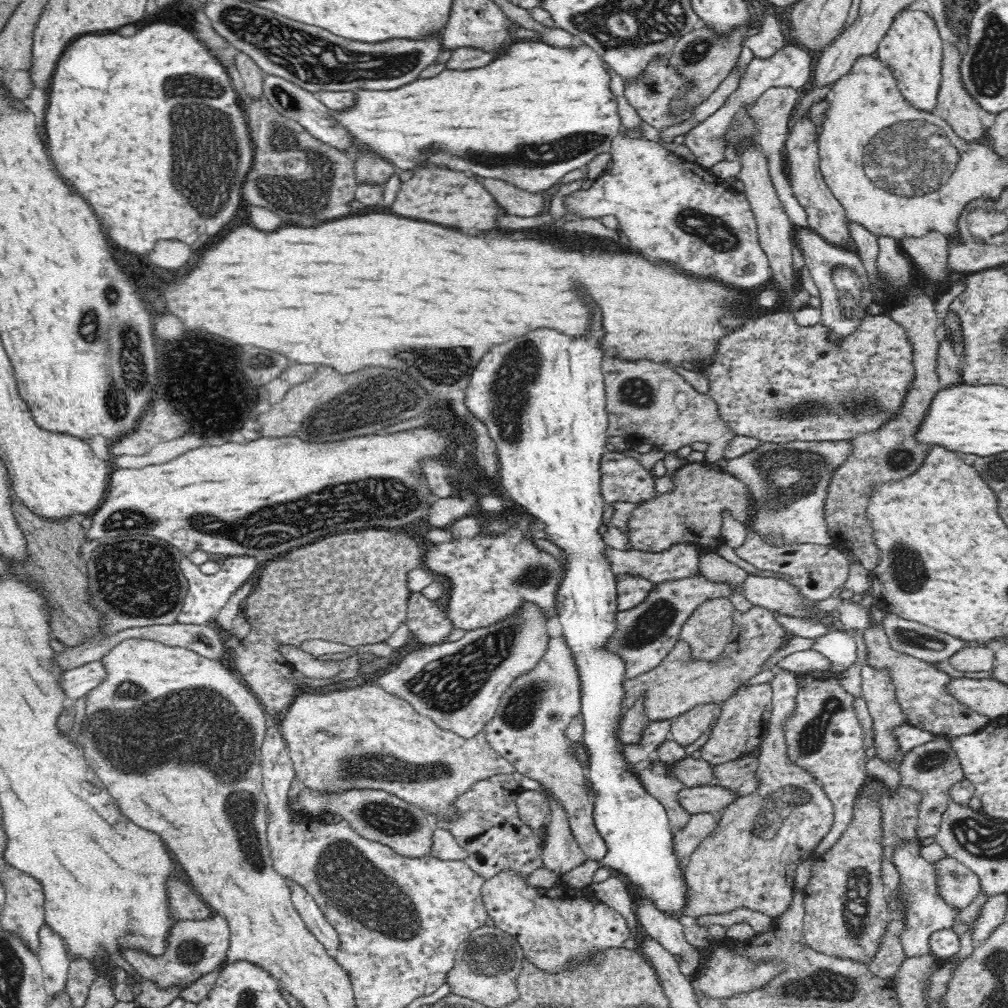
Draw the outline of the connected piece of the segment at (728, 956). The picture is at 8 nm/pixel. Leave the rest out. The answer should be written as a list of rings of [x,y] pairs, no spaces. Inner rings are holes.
[[[716,947],[712,958],[706,962],[706,972],[698,976],[693,984],[695,993],[704,993],[708,997],[716,999],[729,998],[737,993],[748,993],[750,990],[765,986],[770,980],[779,976],[784,971],[784,964],[776,962],[762,962],[753,964],[748,957],[743,957],[740,953],[726,951],[724,947]]]

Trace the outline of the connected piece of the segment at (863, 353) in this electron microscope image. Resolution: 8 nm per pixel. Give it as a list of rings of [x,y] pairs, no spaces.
[[[780,310],[778,313],[770,313],[757,319],[748,321],[743,328],[728,333],[724,338],[720,338],[720,348],[716,348],[716,358],[711,364],[706,366],[702,374],[708,377],[708,395],[716,401],[716,409],[720,419],[732,429],[735,435],[752,436],[761,442],[784,442],[792,441],[850,441],[856,435],[870,432],[880,428],[884,422],[888,422],[896,412],[902,408],[902,400],[906,394],[906,388],[912,384],[914,367],[912,367],[912,347],[908,342],[908,337],[904,333],[904,328],[900,327],[895,320],[886,315],[867,314],[860,320],[858,328],[848,334],[842,340],[831,340],[829,330],[822,323],[814,326],[801,326],[794,315],[787,310]]]

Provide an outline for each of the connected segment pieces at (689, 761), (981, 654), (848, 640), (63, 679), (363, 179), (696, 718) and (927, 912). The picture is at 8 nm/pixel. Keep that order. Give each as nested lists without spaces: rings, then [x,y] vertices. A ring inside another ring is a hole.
[[[685,757],[672,764],[663,764],[660,759],[655,759],[650,761],[650,764],[655,770],[664,772],[670,777],[676,777],[686,787],[699,787],[714,782],[712,765],[701,759],[694,760],[694,758]]]
[[[975,646],[964,647],[955,652],[945,661],[946,664],[960,670],[960,672],[984,672],[984,670],[993,670],[993,660],[995,659],[994,647]]]
[[[834,630],[818,638],[810,648],[831,660],[831,671],[841,675],[856,662],[856,643],[851,632]]]
[[[92,661],[82,666],[62,671],[56,685],[64,691],[69,701],[74,701],[86,695],[104,677],[104,667],[100,661]]]
[[[362,151],[353,161],[353,165],[356,182],[360,184],[384,186],[395,175],[392,163],[368,151]]]
[[[715,703],[698,704],[670,722],[670,736],[682,746],[696,742],[710,726]]]
[[[908,838],[896,844],[892,852],[892,863],[900,879],[894,897],[898,901],[898,911],[904,915],[902,918],[904,930],[900,934],[900,943],[904,951],[903,960],[928,955],[930,954],[928,948],[930,935],[937,930],[950,929],[958,912],[936,893],[936,871],[931,863],[920,856],[916,838]]]

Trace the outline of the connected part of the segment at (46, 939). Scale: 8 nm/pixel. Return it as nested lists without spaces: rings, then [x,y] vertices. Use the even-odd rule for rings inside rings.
[[[44,922],[38,932],[38,955],[48,997],[63,992],[67,986],[71,956],[65,940]]]

